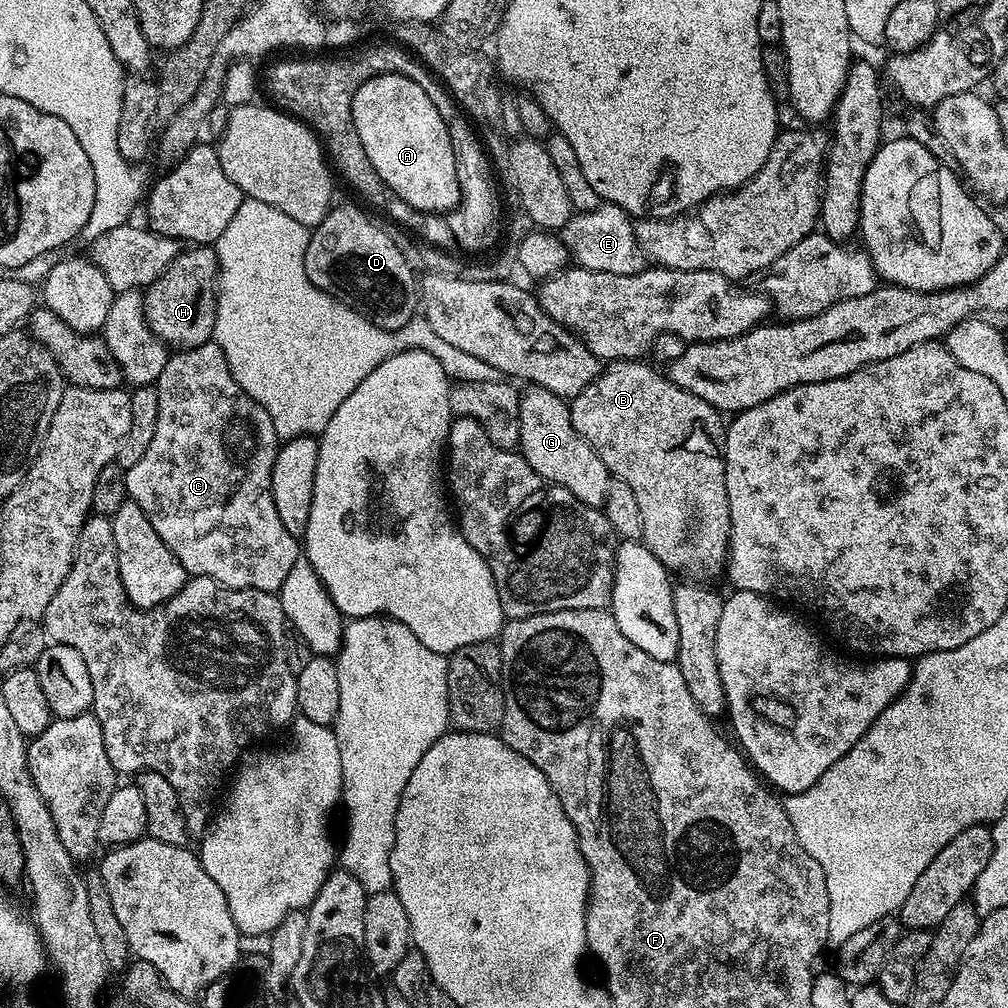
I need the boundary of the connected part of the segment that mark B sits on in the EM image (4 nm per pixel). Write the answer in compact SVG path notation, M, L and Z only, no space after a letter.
M639 359L635 360L614 360L611 361L601 371L598 378L594 378L594 382L590 382L586 386L586 390L582 390L577 396L571 397L570 407L572 410L572 425L576 433L585 440L592 449L598 454L598 458L602 458L602 462L609 470L609 473L617 480L624 480L626 486L630 486L630 490L634 490L634 498L638 502L638 511L642 513L642 534L640 540L654 554L654 558L658 558L658 562L662 562L662 566L668 569L669 573L680 575L680 578L703 578L708 582L716 582L716 580L725 575L726 565L728 563L728 543L730 542L730 534L732 533L732 519L730 518L730 502L726 498L726 474L724 473L724 433L726 424L721 413L710 407L706 402L702 402L702 398L698 398L694 394L690 394L686 390L682 390L667 375L655 372L657 369L651 363L640 364Z

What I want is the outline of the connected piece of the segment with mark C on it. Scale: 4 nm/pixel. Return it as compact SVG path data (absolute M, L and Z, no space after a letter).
M209 342L197 348L186 348L169 355L166 366L157 378L154 387L158 394L158 423L154 426L154 438L150 441L146 454L142 454L139 462L134 462L134 466L126 469L128 499L138 502L138 506L146 510L146 518L150 518L150 526L158 530L158 538L162 538L162 542L170 546L174 558L178 558L178 562L182 562L182 566L192 576L208 576L216 584L223 584L226 588L253 588L273 594L279 593L282 582L286 582L286 574L290 574L294 562L302 554L302 548L282 526L274 504L271 472L274 470L278 437L270 414L266 414L266 410L262 410L262 406L258 406L258 402L254 402L254 398L250 398L250 394L246 394L246 390L238 386L238 382L234 382L230 374L230 366L226 366L226 354L222 354L222 350L215 342Z

